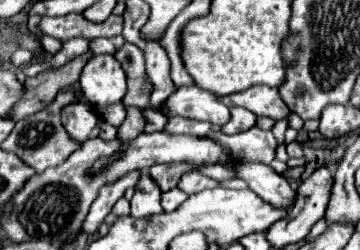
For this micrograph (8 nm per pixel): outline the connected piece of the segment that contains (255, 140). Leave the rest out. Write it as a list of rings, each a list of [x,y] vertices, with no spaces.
[[[252,128],[248,132],[240,132],[234,136],[226,136],[222,132],[208,132],[208,138],[216,138],[222,142],[224,150],[232,154],[234,162],[264,162],[270,164],[276,154],[276,138],[272,132],[264,132],[260,128]]]

